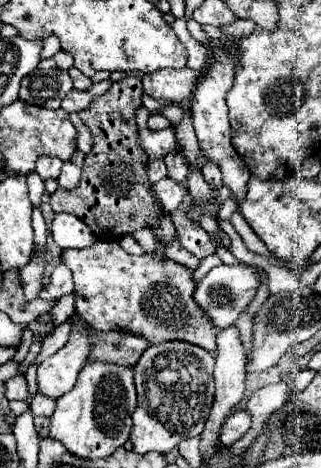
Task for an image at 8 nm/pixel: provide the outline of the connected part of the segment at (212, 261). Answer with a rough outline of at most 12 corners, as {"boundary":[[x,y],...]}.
{"boundary":[[217,255],[206,257],[192,275],[200,281],[206,273],[221,263]]}

